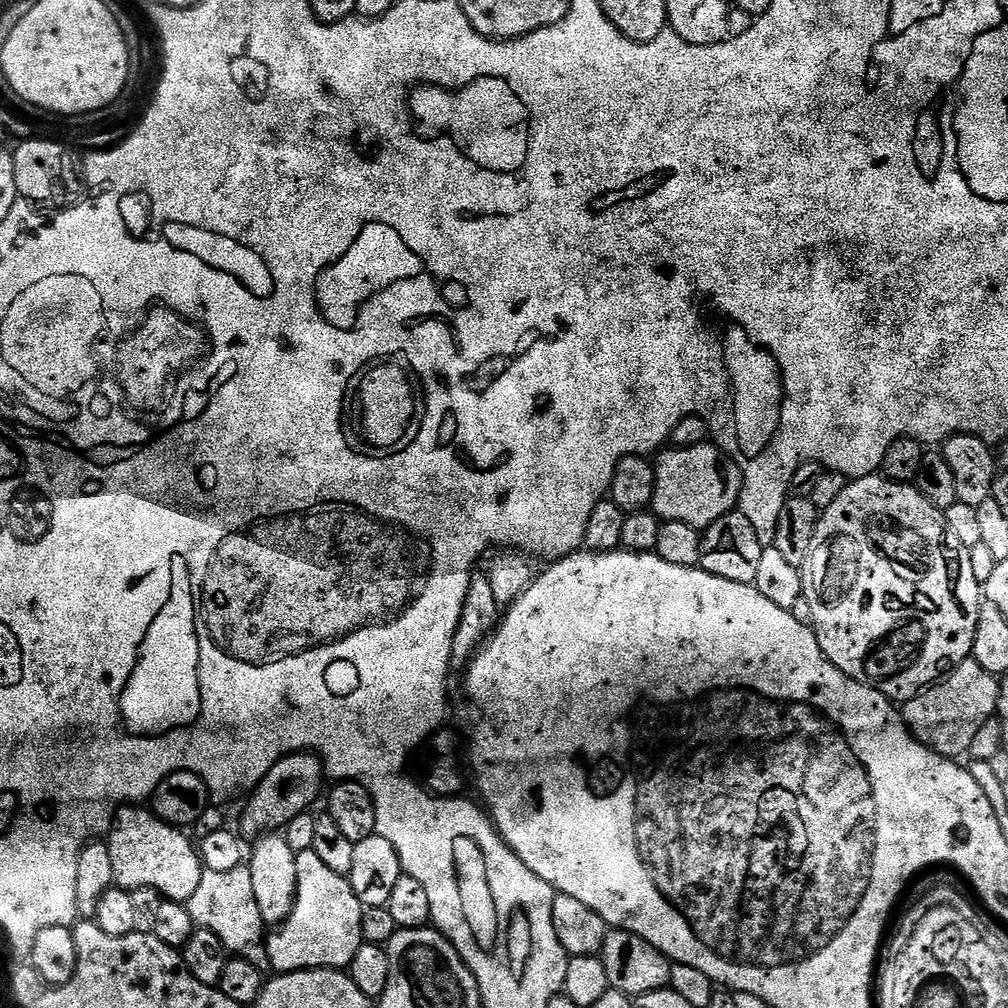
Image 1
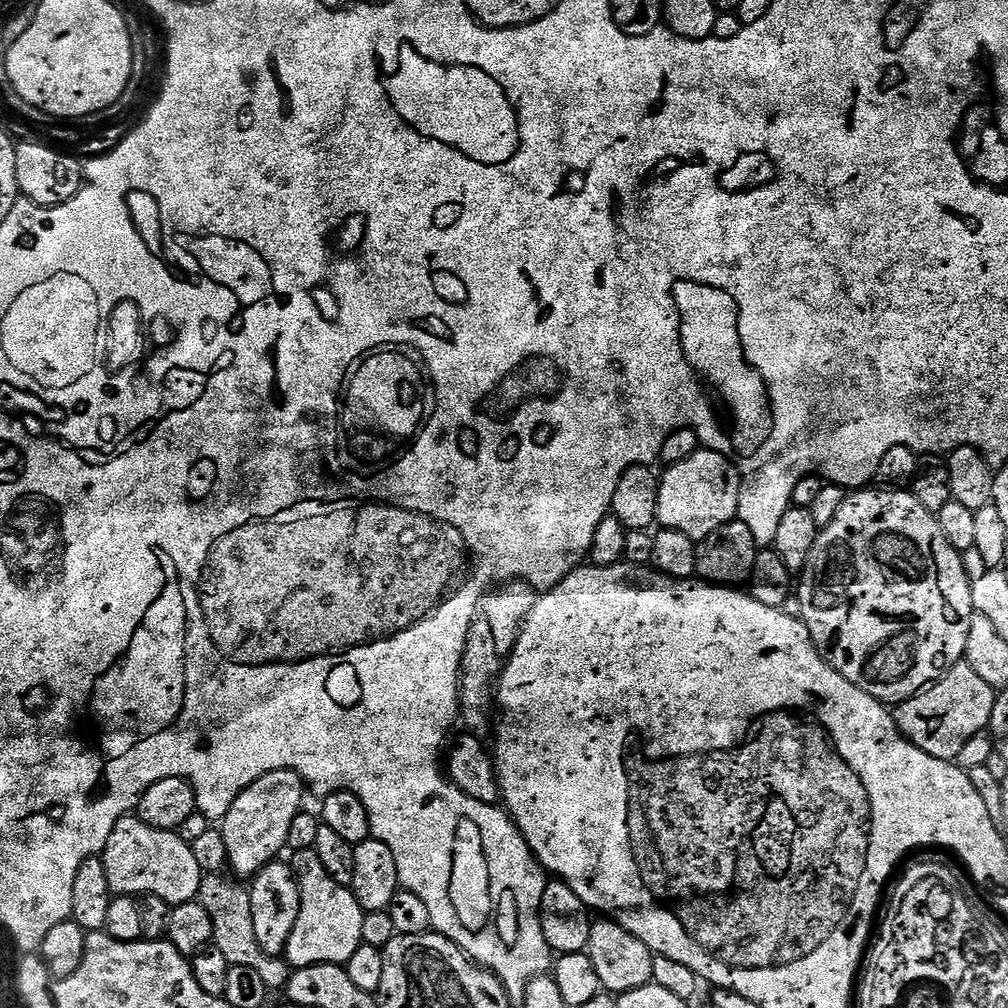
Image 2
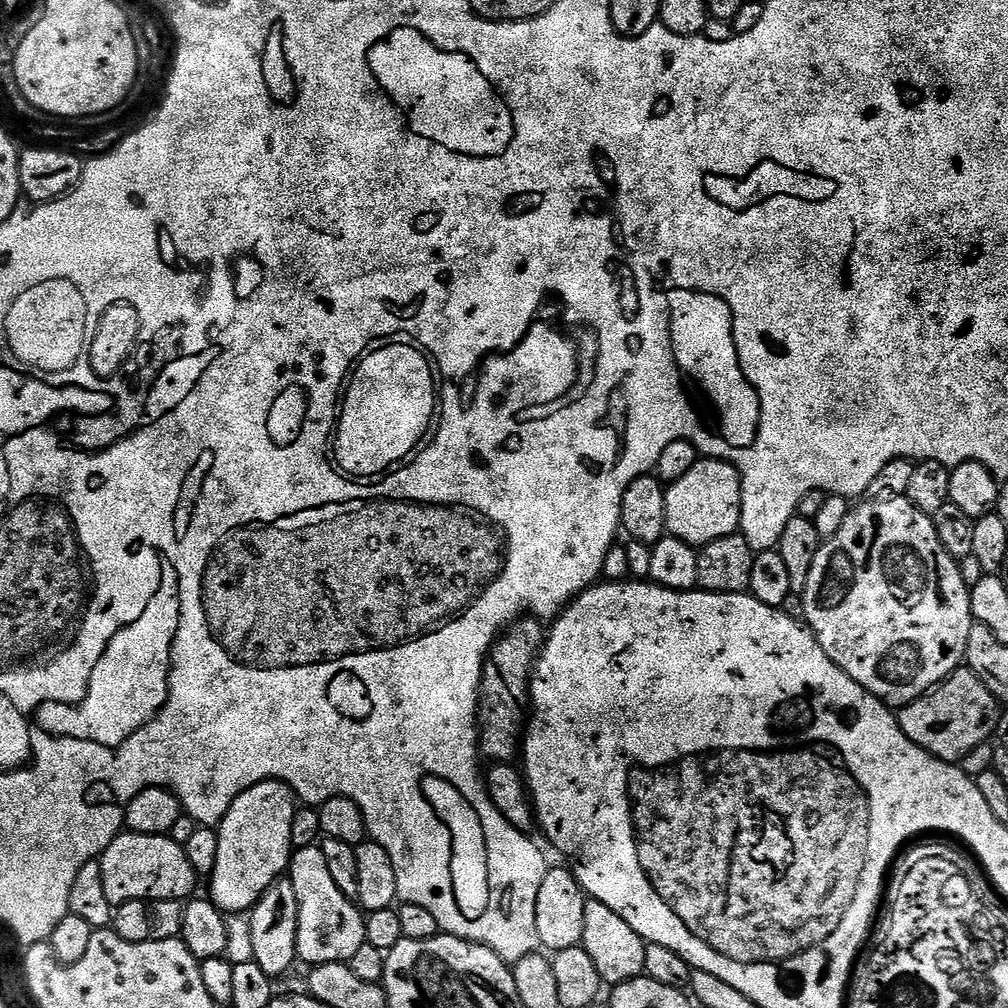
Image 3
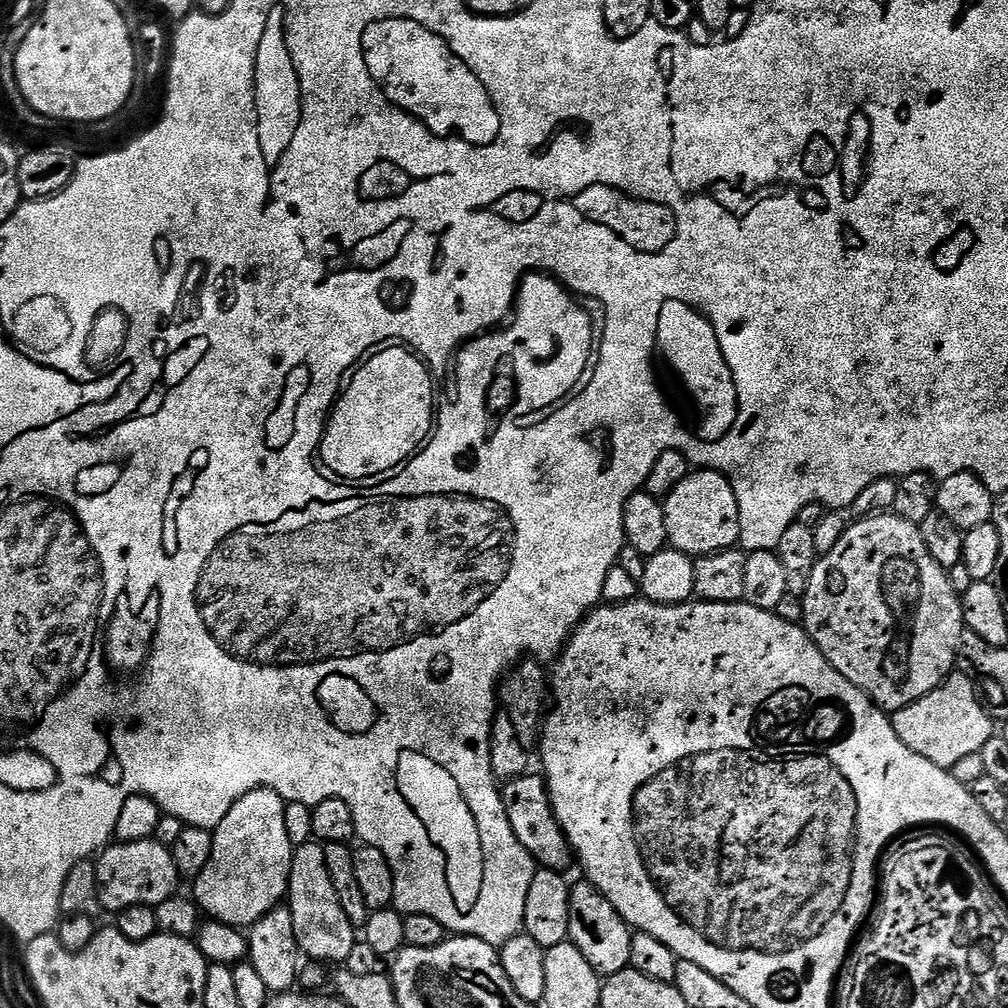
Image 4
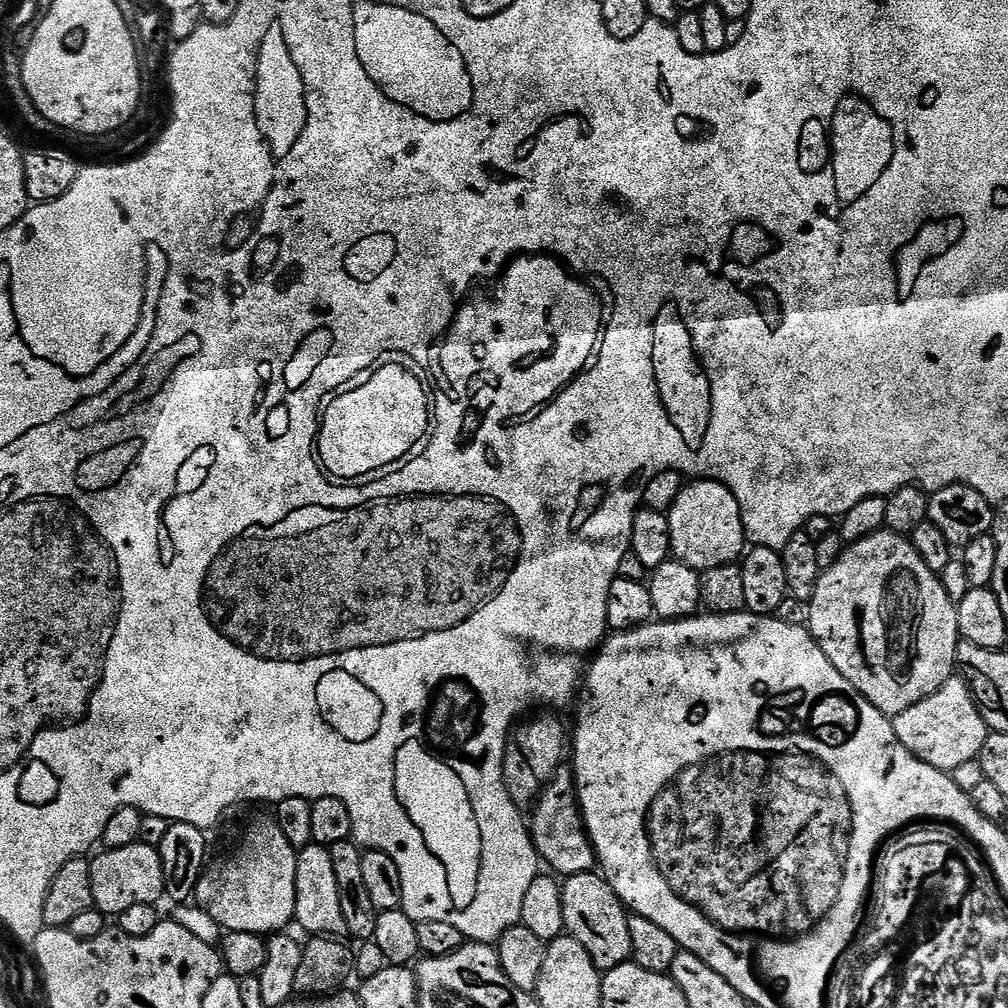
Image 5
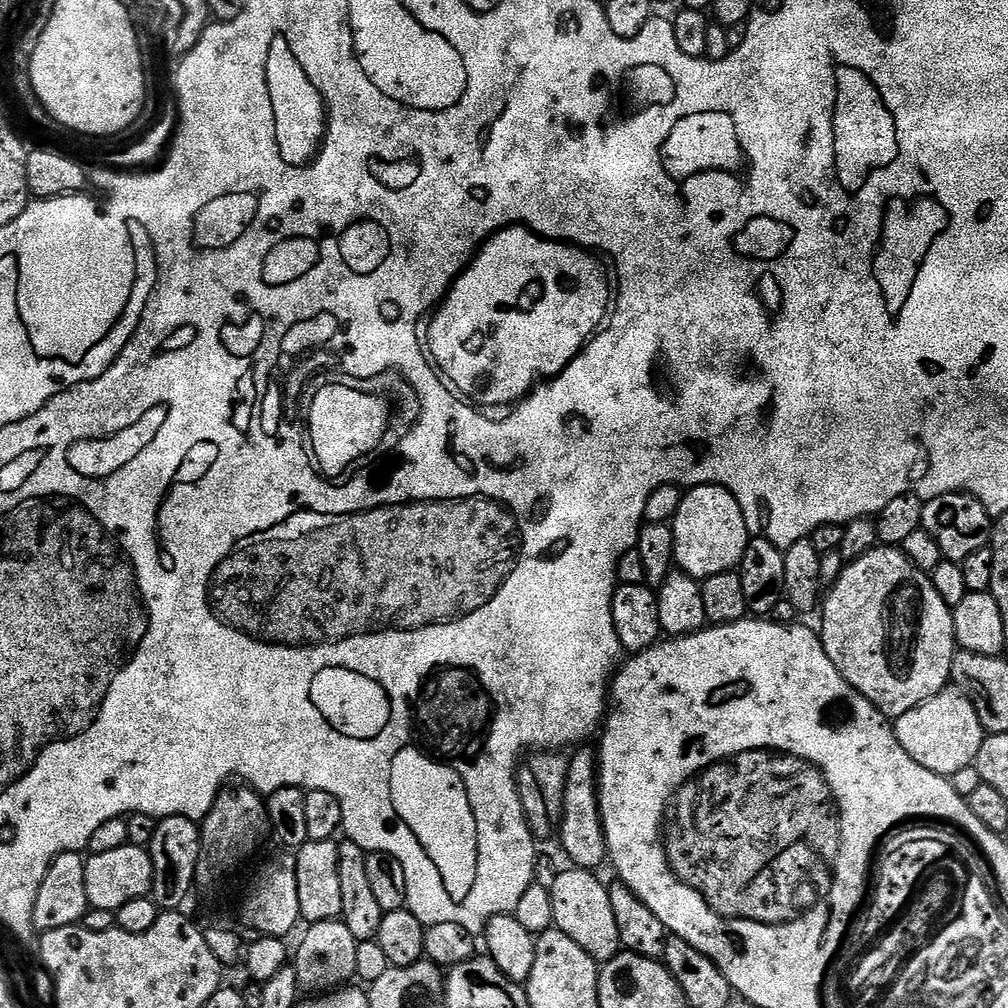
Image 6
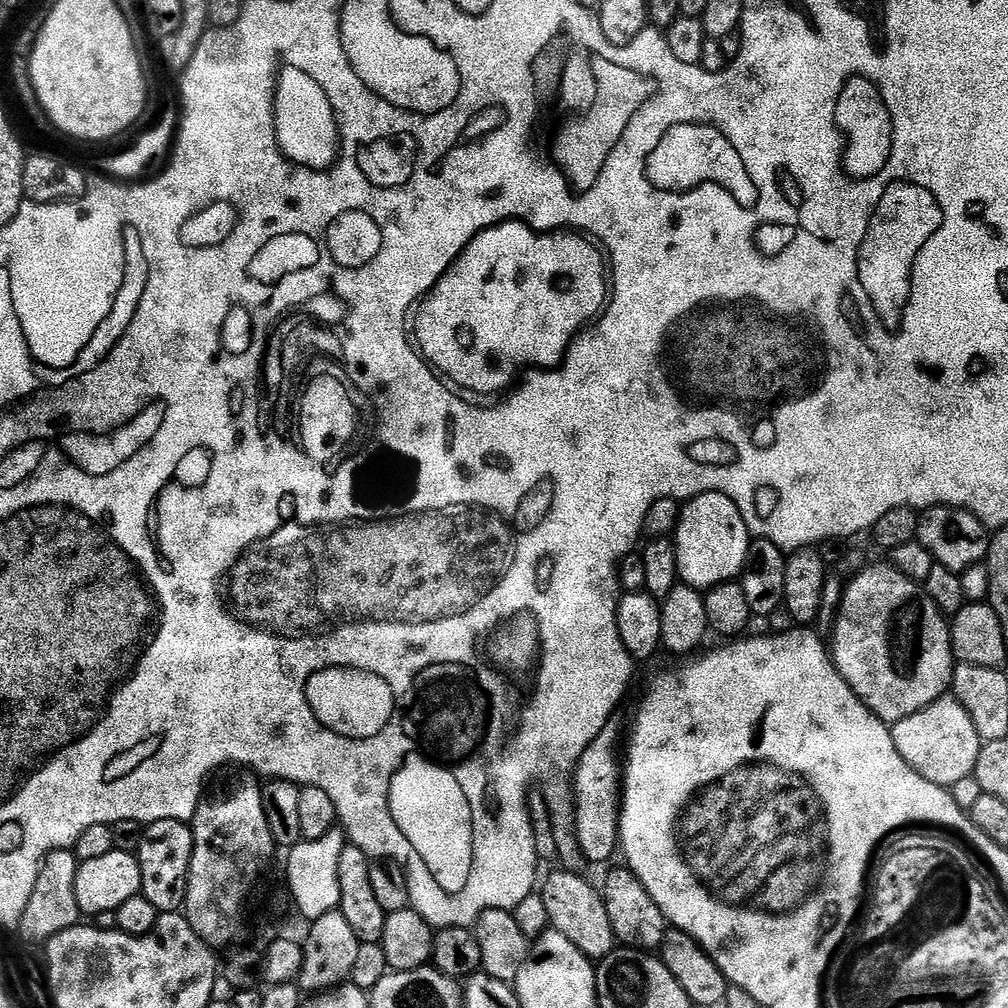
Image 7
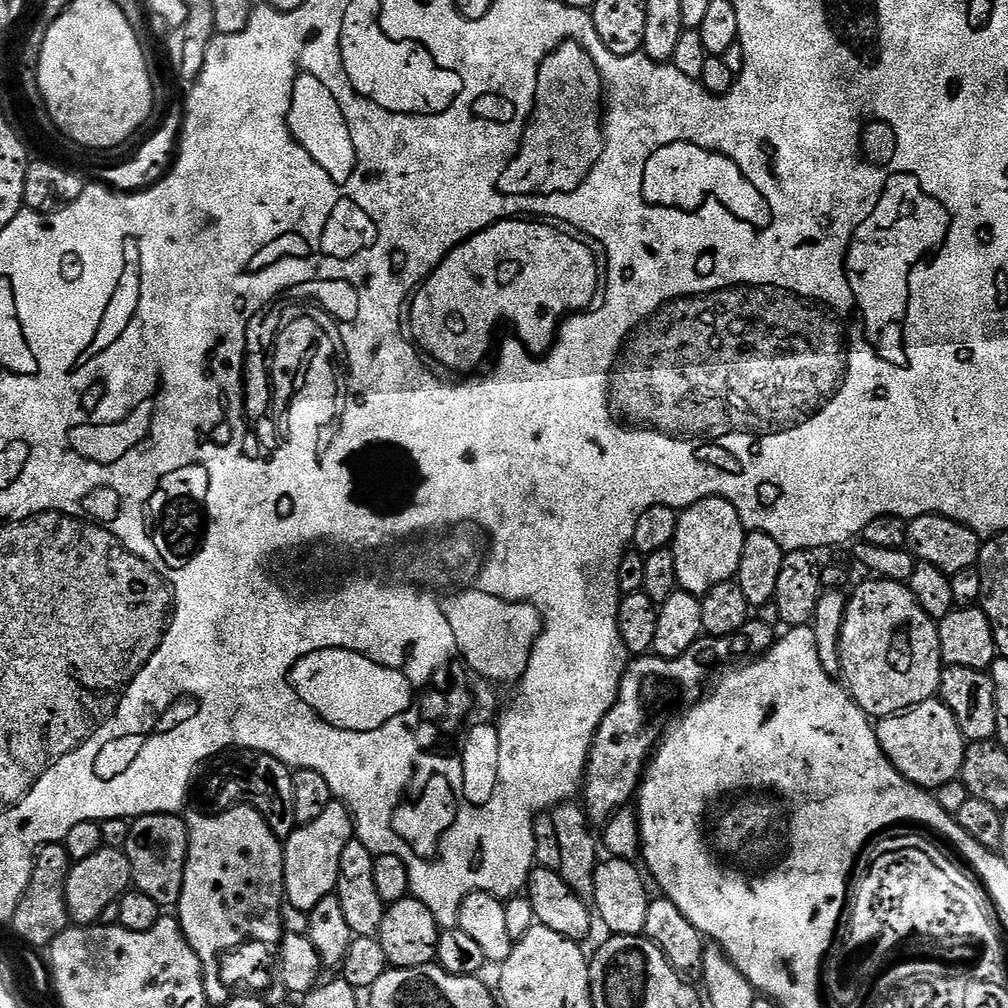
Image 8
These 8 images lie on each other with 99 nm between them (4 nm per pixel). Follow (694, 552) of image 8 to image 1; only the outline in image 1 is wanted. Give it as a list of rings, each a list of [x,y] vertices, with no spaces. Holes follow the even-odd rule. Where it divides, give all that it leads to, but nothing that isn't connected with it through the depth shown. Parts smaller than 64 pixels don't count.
[[[705,442],[689,448],[672,446],[661,451],[654,463],[656,489],[652,508],[661,521],[677,520],[703,530],[739,505],[741,470],[736,461],[728,453],[721,452],[715,443]]]

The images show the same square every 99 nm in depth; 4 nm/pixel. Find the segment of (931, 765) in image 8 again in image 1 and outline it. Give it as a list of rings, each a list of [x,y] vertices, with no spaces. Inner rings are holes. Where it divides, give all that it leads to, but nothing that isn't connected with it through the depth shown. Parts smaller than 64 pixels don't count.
[[[966,659],[957,664],[955,669],[943,677],[939,682],[926,688],[917,694],[913,700],[907,701],[903,705],[902,711],[903,723],[907,724],[912,735],[925,744],[927,748],[937,752],[940,756],[949,758],[960,758],[968,752],[970,742],[974,742],[974,734],[978,734],[978,729],[982,727],[982,722],[993,719],[997,715],[1000,707],[1000,680],[990,675],[986,670],[982,670],[982,666],[978,666],[978,662],[974,659]]]

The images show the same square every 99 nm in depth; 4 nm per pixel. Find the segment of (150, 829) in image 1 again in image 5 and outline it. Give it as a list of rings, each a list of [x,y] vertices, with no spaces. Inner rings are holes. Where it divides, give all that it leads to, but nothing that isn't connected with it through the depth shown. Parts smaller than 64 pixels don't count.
[[[137,842],[121,848],[109,848],[101,853],[101,856],[91,857],[90,886],[93,905],[105,917],[118,918],[122,910],[130,906],[156,904],[159,896],[165,895],[162,858],[155,847]]]

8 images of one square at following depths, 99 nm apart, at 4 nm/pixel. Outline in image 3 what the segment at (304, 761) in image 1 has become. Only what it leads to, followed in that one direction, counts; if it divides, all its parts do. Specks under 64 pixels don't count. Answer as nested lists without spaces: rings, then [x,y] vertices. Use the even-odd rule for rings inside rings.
[[[263,780],[246,790],[230,806],[218,825],[218,862],[210,877],[210,900],[224,914],[244,914],[274,881],[289,871],[292,863],[290,825],[298,807],[298,797],[281,780]]]

